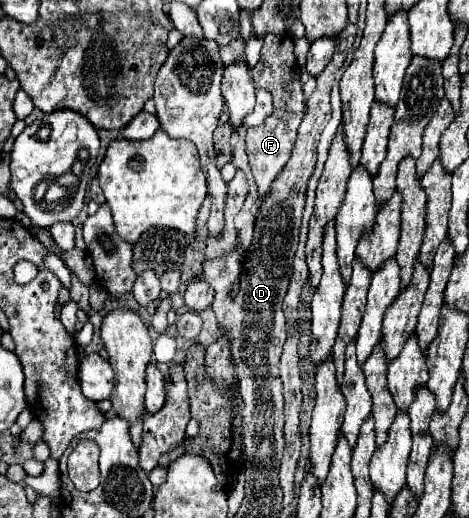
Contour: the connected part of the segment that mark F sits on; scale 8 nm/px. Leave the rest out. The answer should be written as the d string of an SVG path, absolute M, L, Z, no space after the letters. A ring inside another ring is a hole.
M265 33L263 35L263 49L257 65L251 69L251 77L255 87L263 87L273 95L273 113L265 119L263 125L257 129L247 129L247 155L253 177L257 181L261 199L267 197L271 181L291 157L291 149L295 145L299 123L305 115L305 95L299 83L299 67L293 55L293 37L289 33Z

